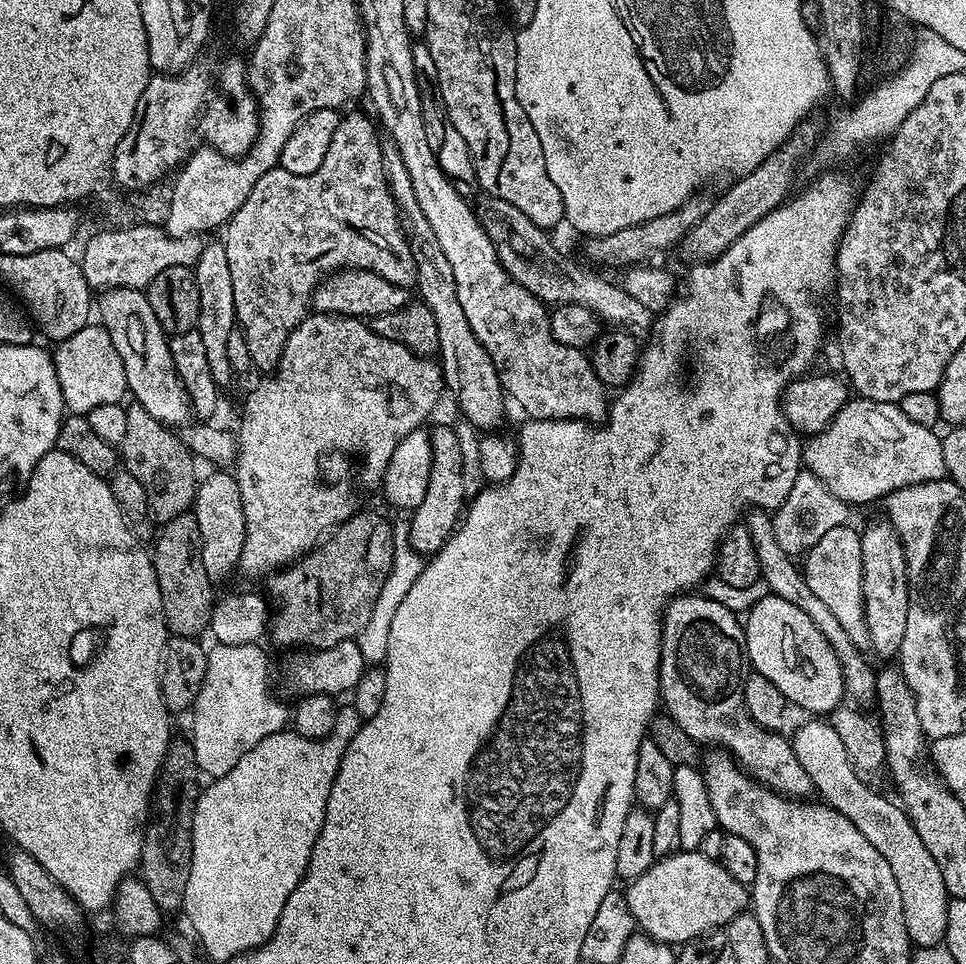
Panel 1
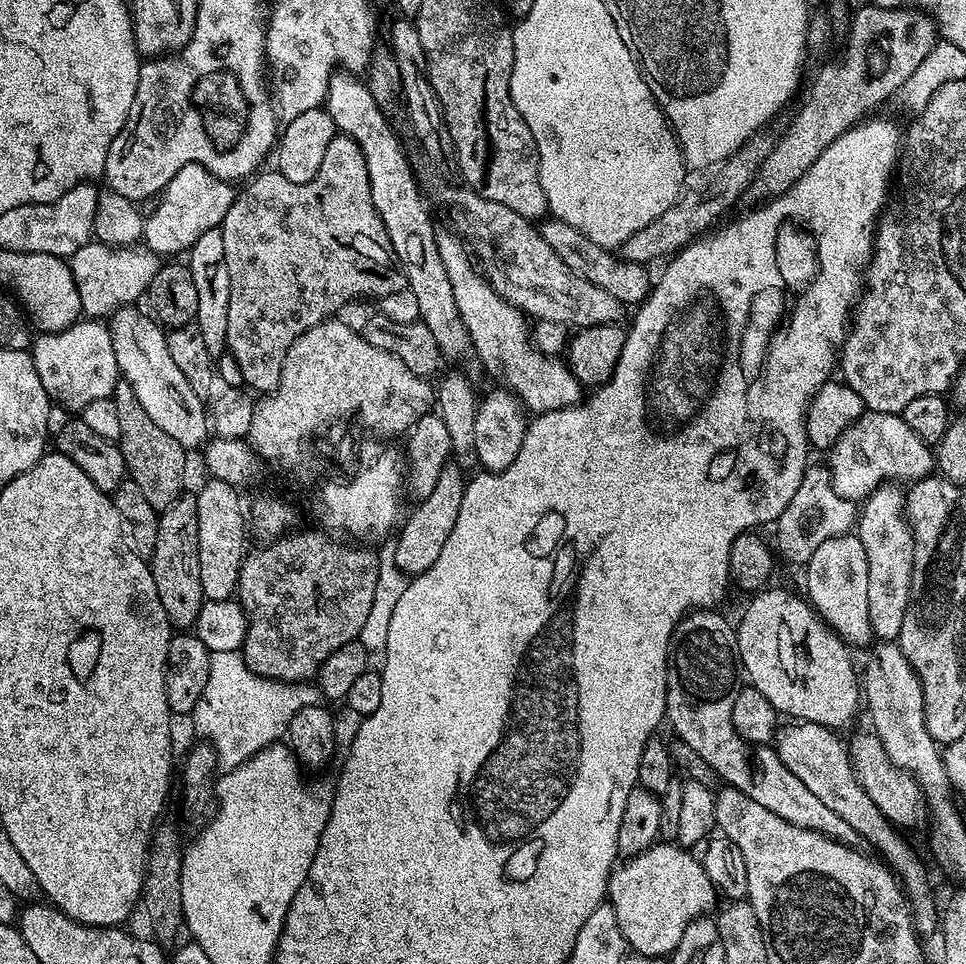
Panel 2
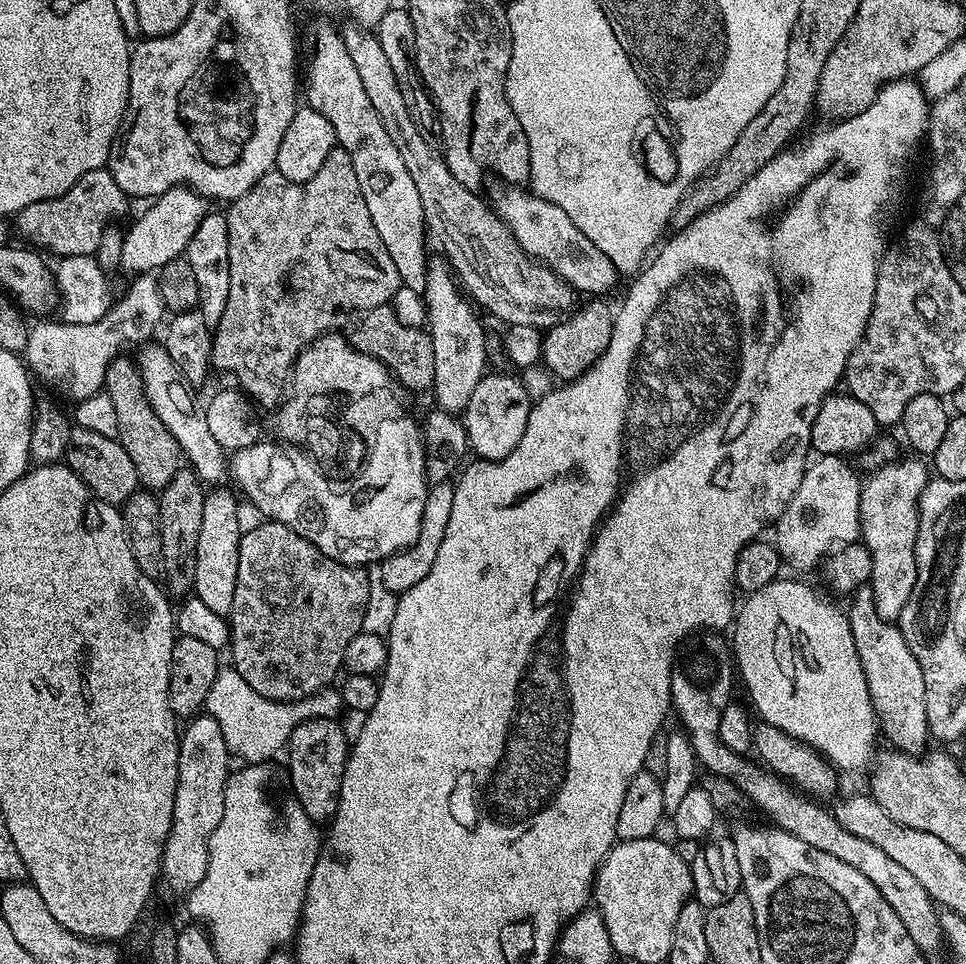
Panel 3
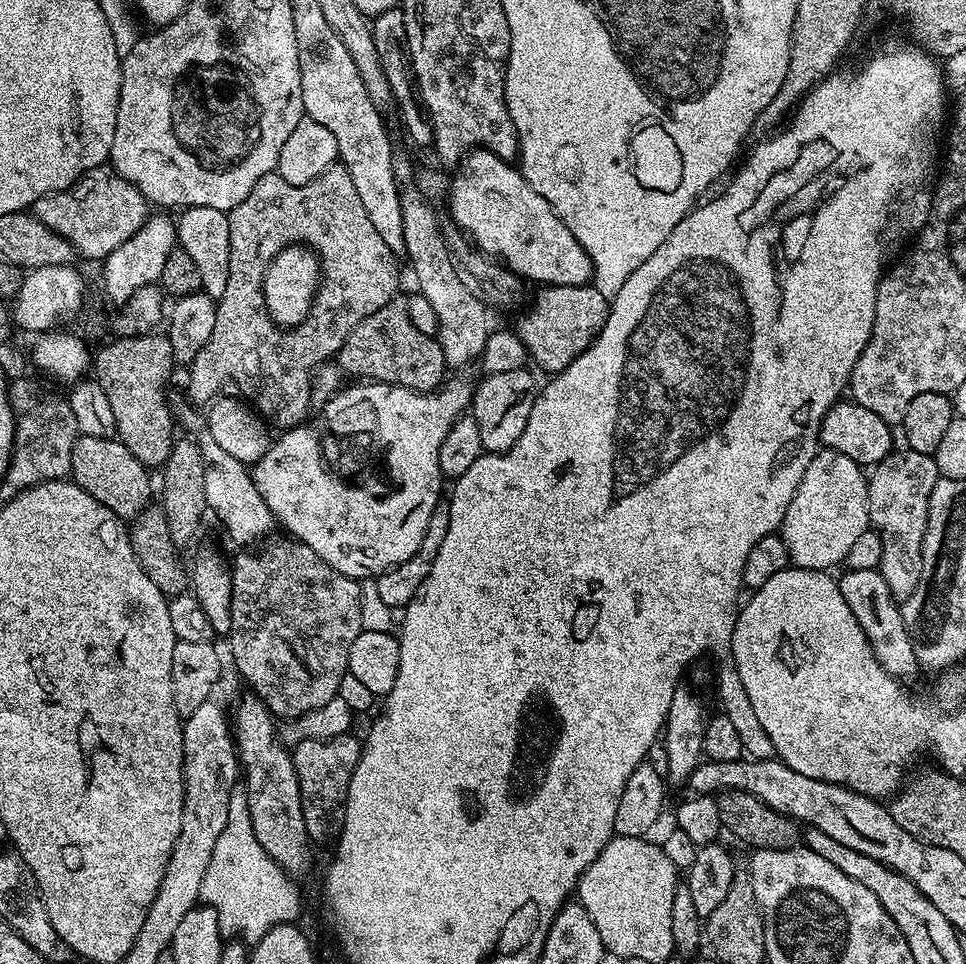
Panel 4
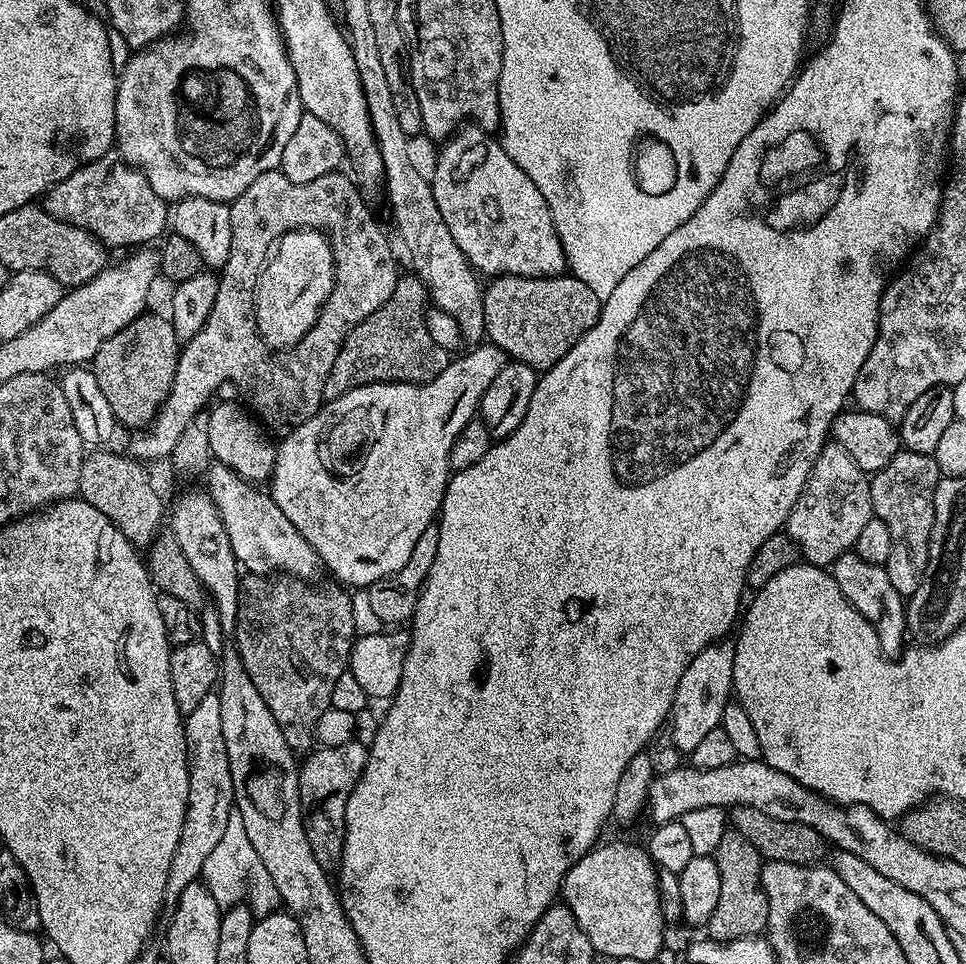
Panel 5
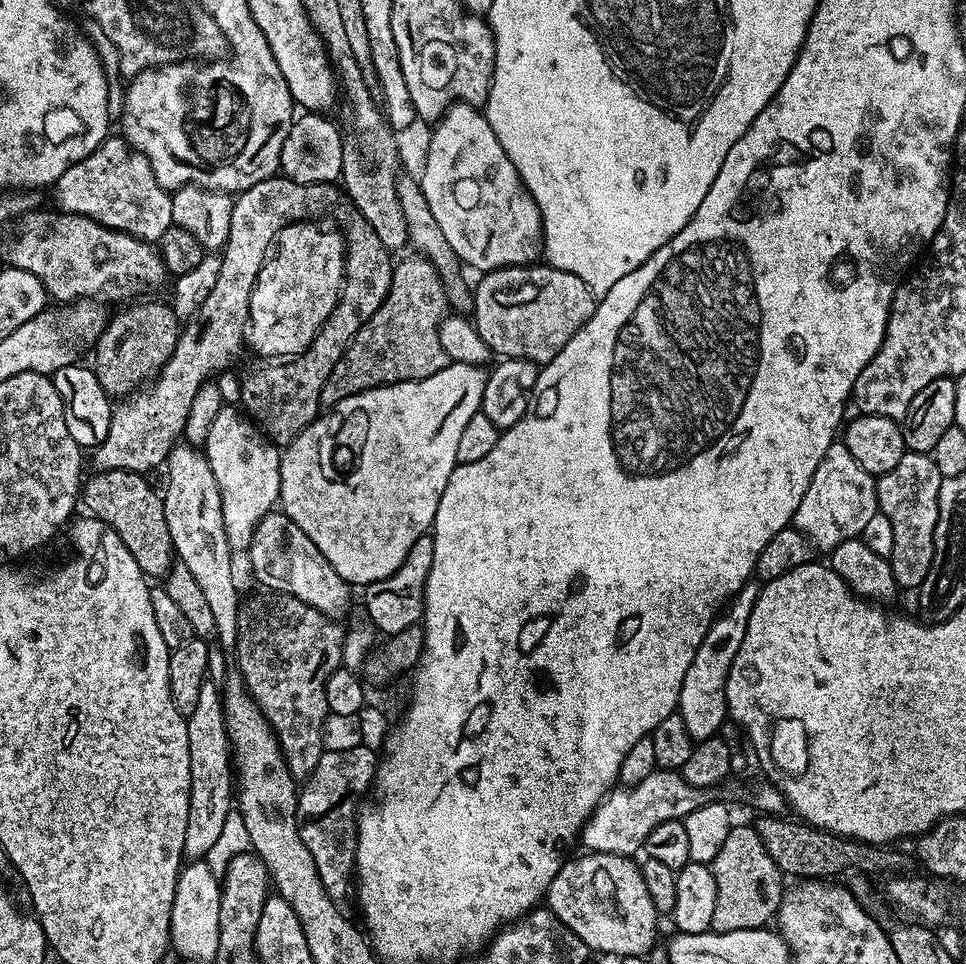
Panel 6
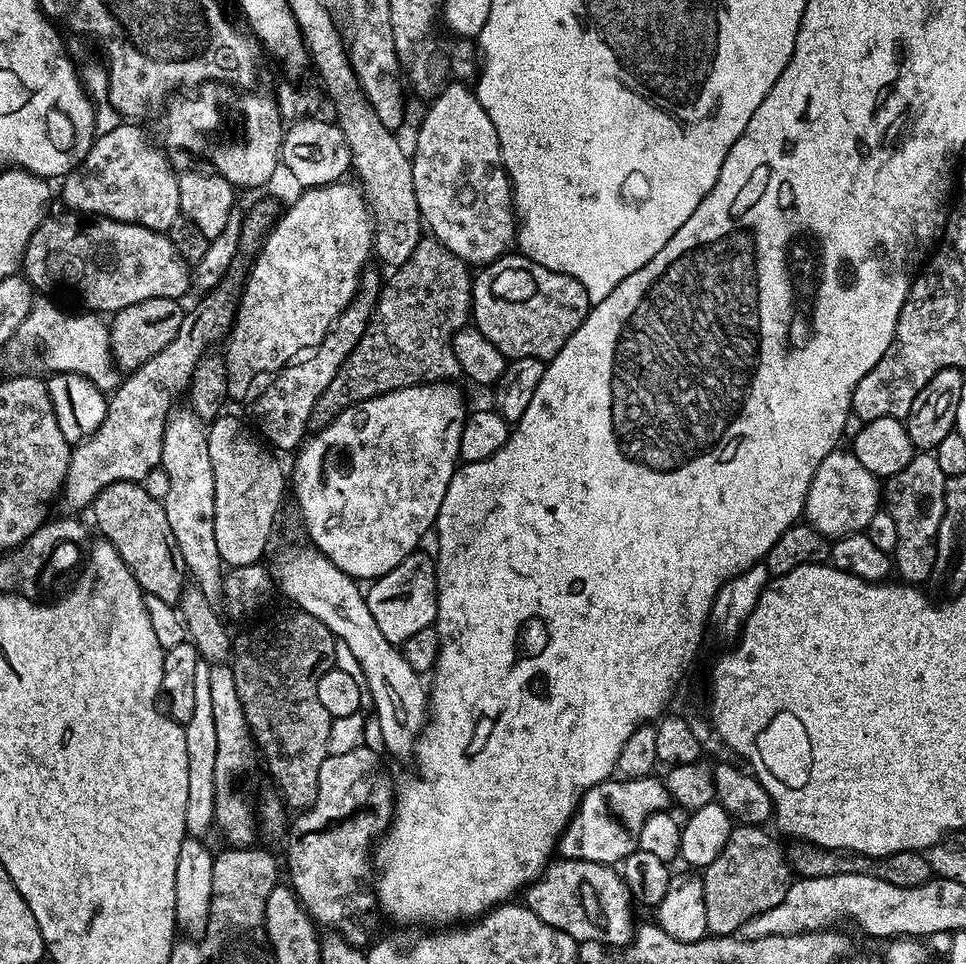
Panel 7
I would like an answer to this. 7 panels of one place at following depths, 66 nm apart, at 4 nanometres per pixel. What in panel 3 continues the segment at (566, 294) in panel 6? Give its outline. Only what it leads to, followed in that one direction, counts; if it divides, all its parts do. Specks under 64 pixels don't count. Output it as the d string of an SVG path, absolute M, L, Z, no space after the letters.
M592 298L589 300L592 300L589 304L582 306L580 304L575 311L564 316L558 324L543 333L544 351L542 353L542 364L543 367L548 367L549 370L557 376L557 381L567 382L569 380L578 379L583 372L590 370L590 366L594 366L594 362L598 362L598 360L602 358L602 354L606 348L610 346L610 334L612 333L612 321L614 319L613 305L611 308L611 306L604 301L607 299L604 298Z

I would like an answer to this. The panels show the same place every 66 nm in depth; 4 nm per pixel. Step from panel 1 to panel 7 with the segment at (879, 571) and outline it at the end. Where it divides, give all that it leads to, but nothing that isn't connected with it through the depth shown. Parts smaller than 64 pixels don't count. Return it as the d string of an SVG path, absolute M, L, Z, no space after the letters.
M916 454L913 455L910 466L906 466L902 470L898 470L898 474L887 477L886 483L882 488L882 504L892 518L894 518L895 529L897 530L897 546L894 551L894 572L903 583L923 585L923 580L926 582L932 580L932 571L934 570L934 562L936 561L936 539L938 538L938 526L942 522L942 514L944 513L944 482L946 477L942 474L942 469L939 468L935 455L932 454Z

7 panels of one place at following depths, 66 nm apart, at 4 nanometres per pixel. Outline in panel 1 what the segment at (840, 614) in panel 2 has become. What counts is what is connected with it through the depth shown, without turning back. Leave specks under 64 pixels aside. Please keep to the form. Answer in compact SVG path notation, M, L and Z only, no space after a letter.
M848 524L842 527L834 527L828 530L812 548L808 549L804 559L806 559L806 562L802 564L802 571L808 588L834 613L840 621L840 625L848 633L848 637L850 637L854 646L863 652L871 651L872 643L870 642L870 632L866 627L864 595L862 594L862 544L860 532L857 529L852 529L852 526Z

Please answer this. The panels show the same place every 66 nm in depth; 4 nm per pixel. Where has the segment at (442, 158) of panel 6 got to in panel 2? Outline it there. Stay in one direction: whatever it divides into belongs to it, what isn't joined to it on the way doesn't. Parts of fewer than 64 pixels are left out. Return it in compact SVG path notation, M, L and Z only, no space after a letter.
M545 219L538 229L550 249L554 250L554 253L562 258L563 262L566 262L566 265L570 266L575 274L581 275L582 278L586 278L588 282L592 282L598 287L602 287L624 306L629 306L629 304L639 306L647 298L650 291L650 279L648 280L649 269L645 265L625 260L615 251L598 246L598 242L590 242L590 238L586 238L586 234L574 230L574 226L561 220Z

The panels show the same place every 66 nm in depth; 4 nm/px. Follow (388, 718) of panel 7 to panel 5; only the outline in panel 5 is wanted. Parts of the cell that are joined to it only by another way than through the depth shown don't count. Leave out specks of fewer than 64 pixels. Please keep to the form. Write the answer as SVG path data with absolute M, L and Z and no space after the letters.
M216 462L207 469L208 485L206 491L216 503L218 514L230 534L230 546L236 555L236 562L245 573L254 576L271 577L283 574L293 578L311 581L312 576L322 572L322 565L314 546L298 534L294 522L278 510L267 491L258 492L253 483L243 480L225 464Z

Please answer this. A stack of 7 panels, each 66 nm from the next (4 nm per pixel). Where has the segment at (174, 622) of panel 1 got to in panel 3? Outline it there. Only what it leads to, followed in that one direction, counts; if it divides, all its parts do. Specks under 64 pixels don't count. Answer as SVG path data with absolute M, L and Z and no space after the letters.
M181 466L159 493L160 529L162 530L162 584L169 597L184 598L192 592L194 562L198 550L198 530L202 530L202 506L205 485L191 467Z

